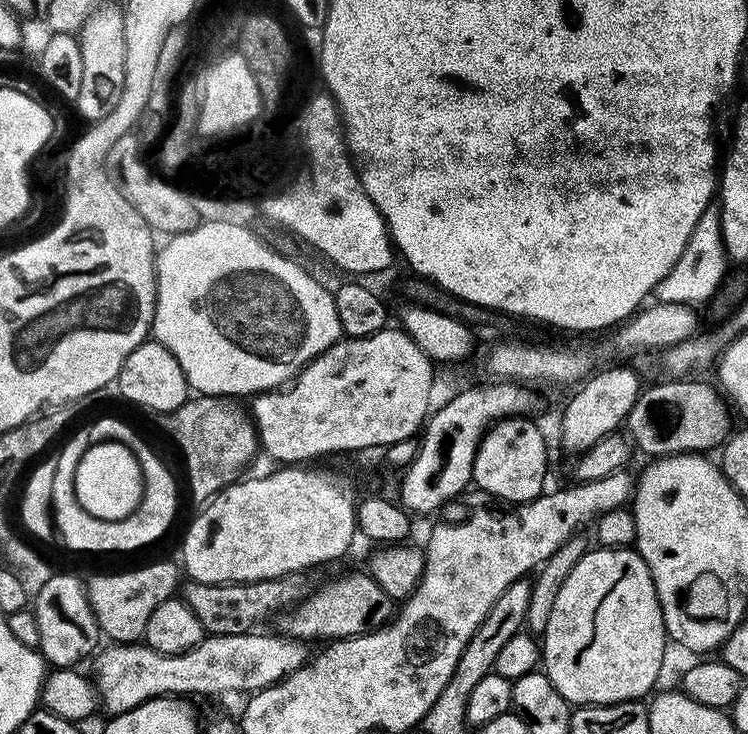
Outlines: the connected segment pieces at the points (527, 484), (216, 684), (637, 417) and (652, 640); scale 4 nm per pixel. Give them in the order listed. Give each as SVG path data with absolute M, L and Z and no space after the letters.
M509 418L498 420L480 441L480 448L476 451L474 466L472 467L472 480L484 492L497 496L500 500L512 500L513 505L527 504L529 500L535 500L537 496L545 491L544 475L548 472L548 444L540 433L536 424L531 424L528 418Z
M263 632L244 633L242 635L210 636L205 635L199 644L190 650L180 652L177 656L164 656L158 650L149 648L143 642L135 644L113 643L104 653L95 657L96 678L94 677L95 694L102 708L108 711L109 717L120 716L134 710L147 700L157 698L188 698L191 692L196 696L216 696L219 692L242 692L250 694L261 688L289 676L296 669L308 663L312 650L307 641L295 640L283 634L262 634Z
M672 378L665 381L650 388L645 387L625 420L624 426L628 428L627 435L633 447L648 454L650 458L680 455L683 452L704 454L716 447L719 449L732 432L728 414L730 410L725 399L713 385L711 387L706 382L698 382L696 378Z
M597 547L585 553L577 565L570 570L569 576L558 591L558 596L554 601L553 609L550 612L549 622L542 633L542 671L554 682L554 690L562 694L569 704L573 706L595 706L598 704L624 704L627 700L637 702L643 701L657 687L656 679L660 676L660 671L664 668L664 640L666 641L666 629L664 627L664 615L658 602L658 594L654 586L654 578L646 566L646 562L641 558L639 552L631 547L626 548L605 548Z

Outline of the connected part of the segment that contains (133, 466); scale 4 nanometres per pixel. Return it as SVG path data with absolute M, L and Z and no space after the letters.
M96 442L83 449L76 462L76 501L94 518L120 520L131 516L140 504L146 483L140 475L140 464L125 444Z

